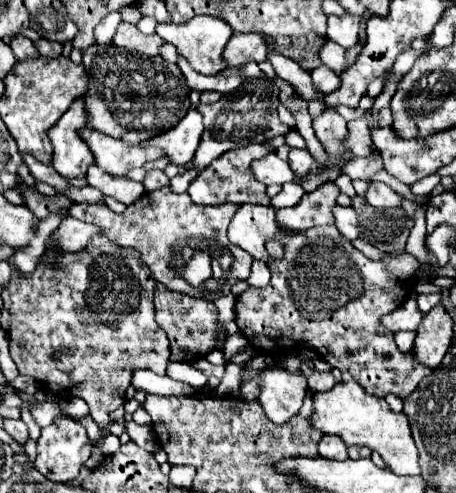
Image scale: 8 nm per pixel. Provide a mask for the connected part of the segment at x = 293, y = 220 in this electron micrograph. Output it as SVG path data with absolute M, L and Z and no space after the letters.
M328 181L316 191L306 193L296 205L296 211L278 211L278 223L282 227L288 227L288 231L304 231L316 225L332 225L332 207L336 205L338 195L340 189L336 187L336 183Z

